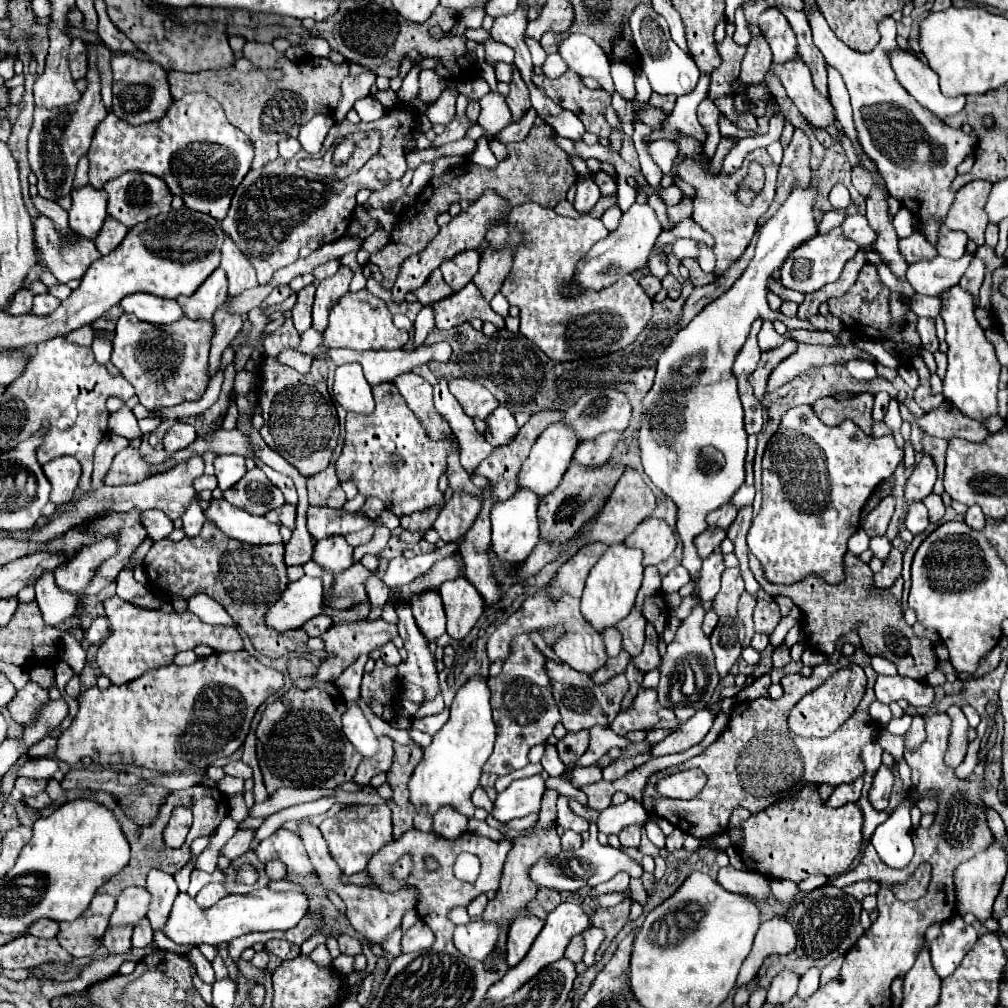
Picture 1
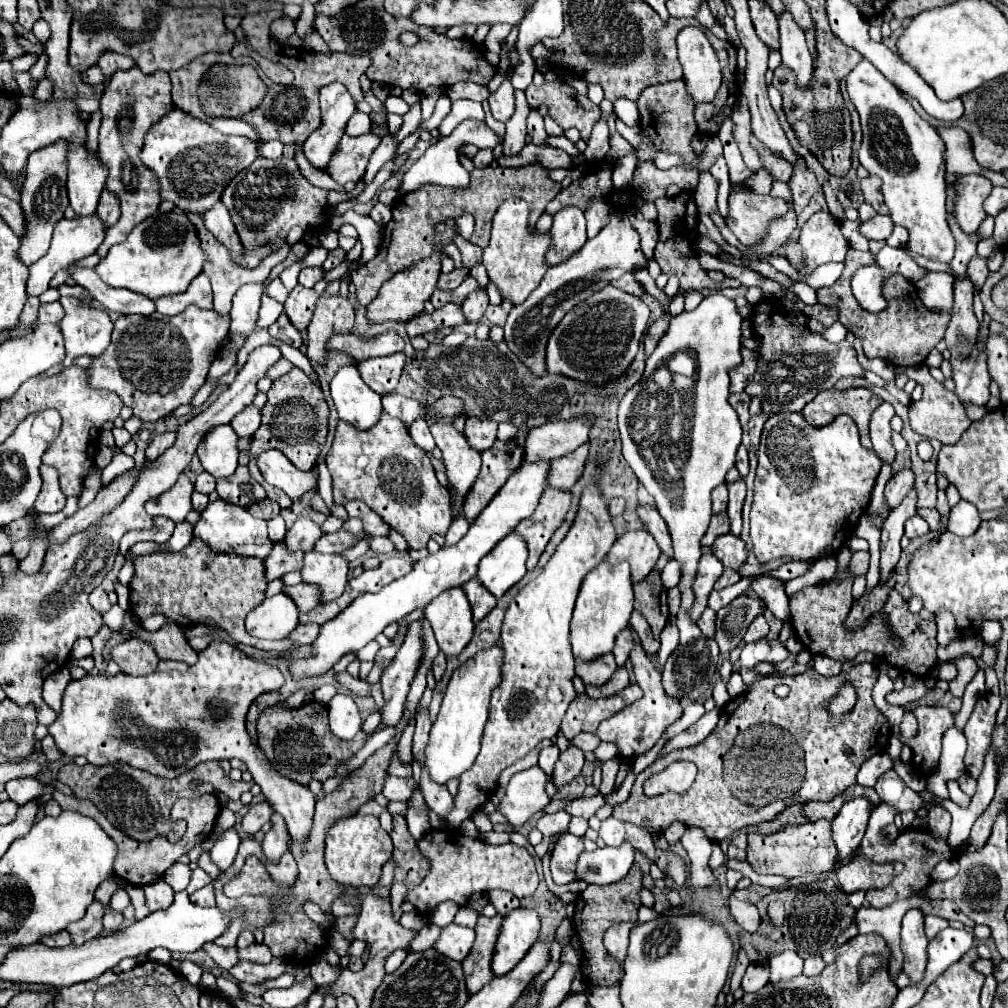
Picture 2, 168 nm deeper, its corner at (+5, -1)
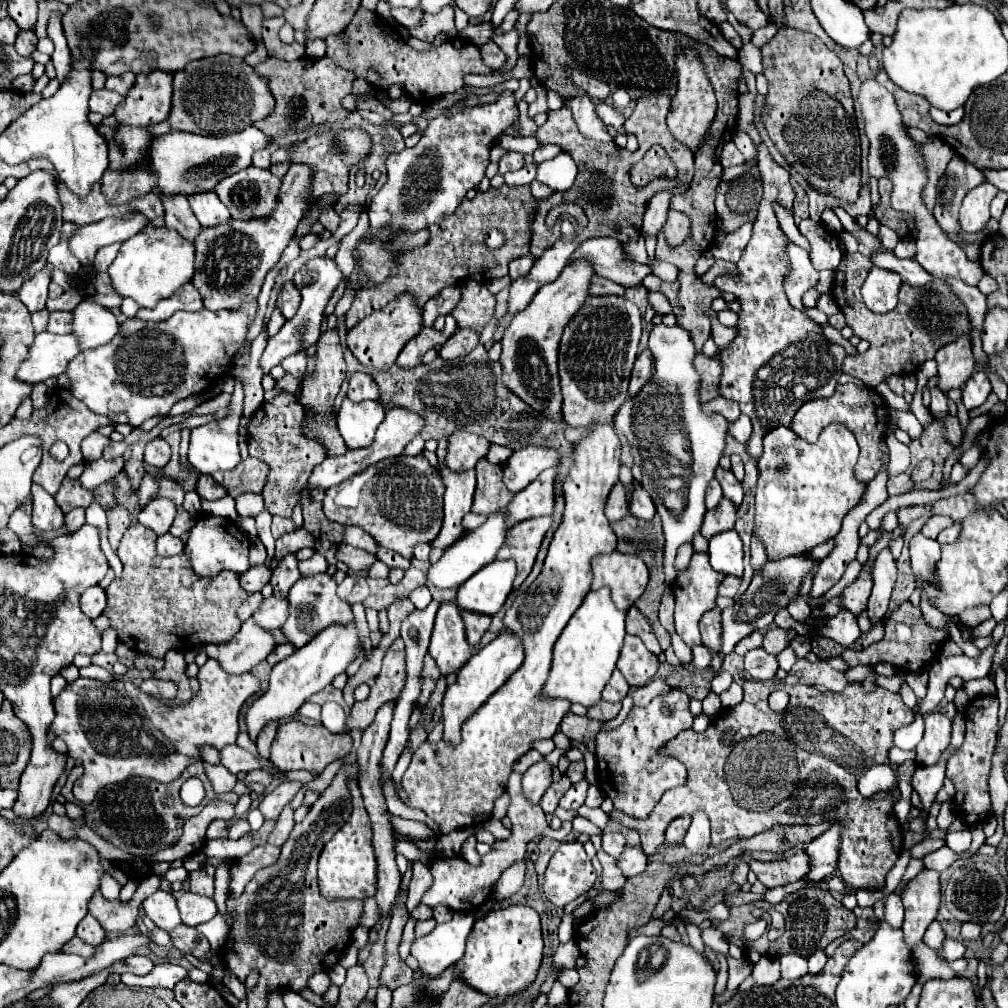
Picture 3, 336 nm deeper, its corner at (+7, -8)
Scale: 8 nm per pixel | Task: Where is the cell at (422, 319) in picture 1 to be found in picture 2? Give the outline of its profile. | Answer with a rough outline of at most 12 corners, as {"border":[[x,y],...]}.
{"border":[[403,353],[357,363],[361,379],[379,395],[391,393]]}

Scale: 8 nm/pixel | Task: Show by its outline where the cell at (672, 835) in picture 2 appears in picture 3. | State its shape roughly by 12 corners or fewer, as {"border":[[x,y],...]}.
{"border":[[691,816],[673,820],[665,834],[671,844],[683,842]]}

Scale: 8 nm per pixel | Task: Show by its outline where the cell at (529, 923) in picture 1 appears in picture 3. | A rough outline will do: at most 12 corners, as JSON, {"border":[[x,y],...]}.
{"border":[[531,906],[491,910],[475,922],[465,956],[425,992],[455,976],[487,996],[513,996],[543,958]]}

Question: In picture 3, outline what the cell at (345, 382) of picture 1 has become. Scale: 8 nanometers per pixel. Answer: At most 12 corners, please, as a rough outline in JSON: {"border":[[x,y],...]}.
{"border":[[345,396],[337,428],[347,448],[373,442],[385,418],[379,402]]}

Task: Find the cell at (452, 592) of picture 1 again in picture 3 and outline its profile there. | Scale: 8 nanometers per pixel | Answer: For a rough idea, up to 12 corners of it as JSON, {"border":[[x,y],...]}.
{"border":[[455,602],[439,604],[429,654],[443,676],[471,658]]}

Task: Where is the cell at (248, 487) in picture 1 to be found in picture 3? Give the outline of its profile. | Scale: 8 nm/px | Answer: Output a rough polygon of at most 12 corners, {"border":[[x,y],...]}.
{"border":[[249,456],[213,478],[231,498],[261,494],[267,464]]}

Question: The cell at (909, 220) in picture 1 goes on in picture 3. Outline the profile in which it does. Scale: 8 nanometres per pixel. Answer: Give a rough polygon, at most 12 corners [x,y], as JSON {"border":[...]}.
{"border":[[901,238],[893,250],[897,258],[915,256],[915,240]]}

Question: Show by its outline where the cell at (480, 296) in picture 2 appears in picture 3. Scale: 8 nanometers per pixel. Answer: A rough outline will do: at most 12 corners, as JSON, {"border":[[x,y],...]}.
{"border":[[459,328],[439,350],[453,360],[469,354],[479,334]]}

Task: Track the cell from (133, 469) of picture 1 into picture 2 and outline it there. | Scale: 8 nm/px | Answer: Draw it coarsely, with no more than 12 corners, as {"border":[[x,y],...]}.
{"border":[[101,471],[87,477],[79,507],[89,505],[101,489]]}

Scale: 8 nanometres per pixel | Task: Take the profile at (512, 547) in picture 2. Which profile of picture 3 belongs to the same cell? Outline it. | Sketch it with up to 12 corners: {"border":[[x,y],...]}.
{"border":[[493,560],[461,584],[461,610],[495,614],[517,564]]}

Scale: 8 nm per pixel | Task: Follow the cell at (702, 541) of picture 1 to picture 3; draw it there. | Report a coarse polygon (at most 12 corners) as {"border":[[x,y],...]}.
{"border":[[727,498],[705,514],[701,536],[733,530],[737,508]]}

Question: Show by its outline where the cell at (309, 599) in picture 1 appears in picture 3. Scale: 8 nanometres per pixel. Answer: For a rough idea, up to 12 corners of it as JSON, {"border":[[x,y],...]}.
{"border":[[253,618],[227,644],[203,652],[231,672],[249,672],[275,648],[275,638]]}

